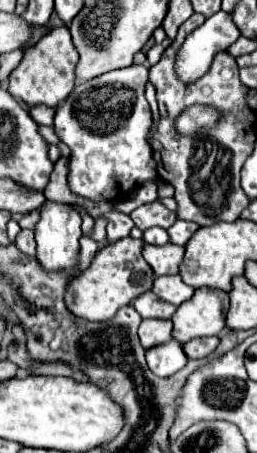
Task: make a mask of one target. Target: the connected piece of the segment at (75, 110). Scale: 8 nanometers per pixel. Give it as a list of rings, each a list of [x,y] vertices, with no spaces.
[[[129,66],[123,70],[107,72],[99,78],[87,80],[73,88],[73,92],[57,106],[55,134],[71,148],[69,156],[69,188],[73,194],[93,202],[123,202],[141,184],[157,176],[153,151],[147,144],[147,134],[152,126],[152,112],[145,100],[145,82],[149,70],[145,66]]]

